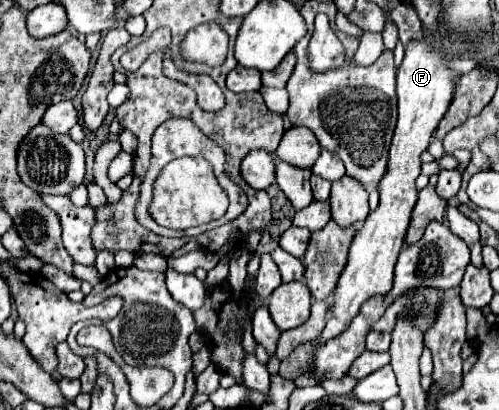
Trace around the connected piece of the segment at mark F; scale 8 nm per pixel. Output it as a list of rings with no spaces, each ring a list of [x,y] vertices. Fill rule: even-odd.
[[[428,38],[422,42],[410,42],[406,46],[406,56],[398,68],[398,124],[394,130],[392,146],[390,146],[390,158],[384,178],[380,180],[378,194],[380,204],[374,212],[368,214],[362,228],[356,232],[354,242],[350,246],[348,264],[340,276],[340,282],[336,286],[332,310],[326,318],[326,328],[322,330],[320,338],[328,340],[344,332],[352,318],[358,314],[362,302],[374,294],[386,294],[392,288],[392,276],[394,276],[394,264],[398,260],[402,240],[406,236],[406,228],[410,224],[410,212],[416,204],[418,192],[414,186],[414,180],[420,174],[420,154],[428,148],[430,138],[444,116],[444,112],[450,106],[452,90],[456,72],[446,68],[444,60],[448,58],[446,52],[432,46]]]

